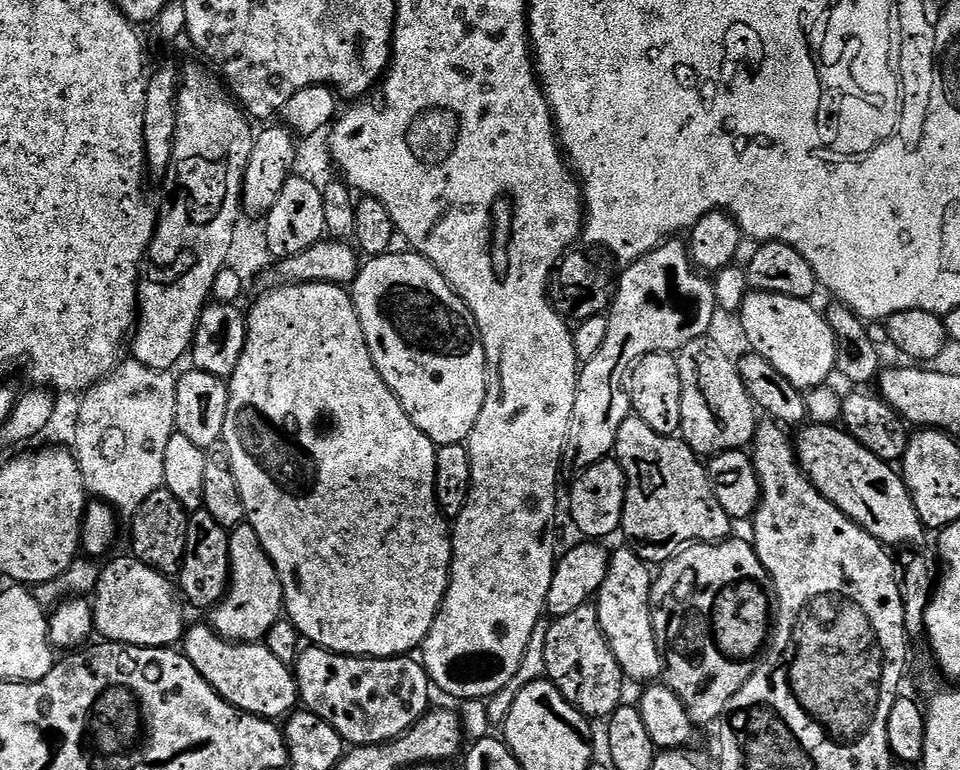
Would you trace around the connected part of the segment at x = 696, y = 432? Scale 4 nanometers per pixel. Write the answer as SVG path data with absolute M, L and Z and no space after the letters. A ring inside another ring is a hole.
M708 335L686 342L676 356L682 378L682 422L679 435L701 458L744 450L751 445L758 427L758 409L740 377L737 361L730 359Z

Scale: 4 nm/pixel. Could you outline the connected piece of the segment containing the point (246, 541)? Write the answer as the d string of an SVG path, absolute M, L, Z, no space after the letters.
M242 523L231 529L228 537L230 546L230 570L228 590L223 600L211 609L210 626L218 635L238 644L254 644L263 641L275 624L281 623L284 612L284 591L278 578L274 562L266 554L258 534L249 524Z

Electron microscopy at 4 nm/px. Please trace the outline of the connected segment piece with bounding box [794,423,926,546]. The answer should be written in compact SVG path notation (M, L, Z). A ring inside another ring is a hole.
M809 423L797 432L800 433L794 436L794 447L801 472L830 503L842 510L842 514L846 514L859 528L866 530L866 534L870 534L885 546L912 544L926 535L926 529L916 513L912 495L904 484L903 475L897 469L895 472L892 469L895 467L889 461L866 450L866 446L862 446L849 432L845 432L843 427L836 424Z

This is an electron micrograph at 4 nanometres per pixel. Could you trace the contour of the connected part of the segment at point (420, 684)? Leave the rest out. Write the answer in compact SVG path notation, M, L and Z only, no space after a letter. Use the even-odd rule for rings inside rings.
M308 646L294 665L299 703L322 718L344 739L345 745L385 744L411 730L429 711L428 671L419 659L407 656L374 658L343 656L325 648Z

